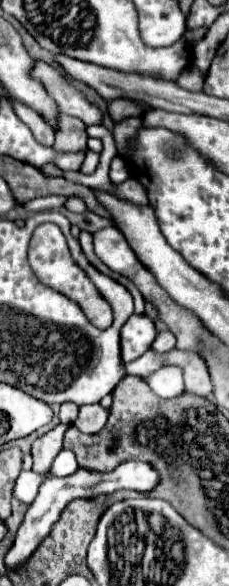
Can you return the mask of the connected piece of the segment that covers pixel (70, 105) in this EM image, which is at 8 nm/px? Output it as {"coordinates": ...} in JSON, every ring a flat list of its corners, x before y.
{"coordinates":[[35,61,31,77,41,81,49,97,55,101,59,113,73,115,81,119,85,125,99,125,103,115,101,111,85,99,85,95,71,83,67,75,63,75,57,67,45,63,45,61]]}

